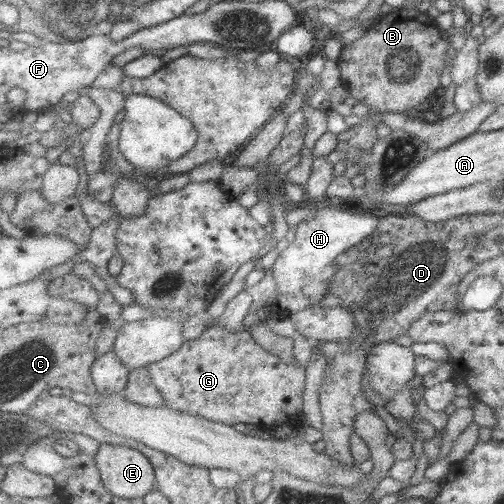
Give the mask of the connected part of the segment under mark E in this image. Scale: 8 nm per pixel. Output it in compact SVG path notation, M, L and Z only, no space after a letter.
M106 442L96 461L105 487L117 497L144 499L157 489L156 468L140 450Z

